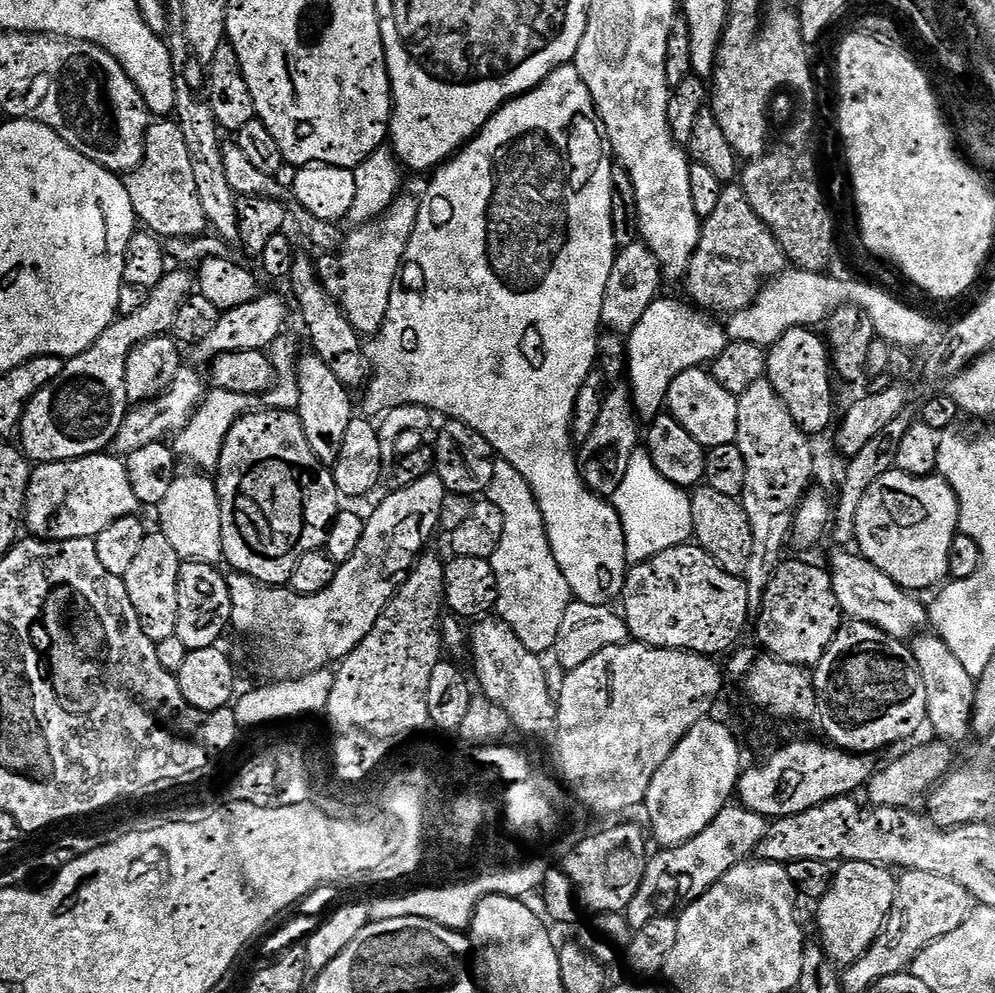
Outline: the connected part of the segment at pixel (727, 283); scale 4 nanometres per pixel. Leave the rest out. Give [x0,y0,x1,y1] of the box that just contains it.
[686,183,789,314]

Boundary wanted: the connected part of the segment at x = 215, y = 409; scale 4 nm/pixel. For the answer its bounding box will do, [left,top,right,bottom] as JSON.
[172,337,300,472]

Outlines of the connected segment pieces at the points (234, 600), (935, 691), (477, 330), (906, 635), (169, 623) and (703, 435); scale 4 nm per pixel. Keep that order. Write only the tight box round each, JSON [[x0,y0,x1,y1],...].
[[227,475,445,682],[910,632,977,744],[364,63,630,606],[832,550,930,642],[124,530,181,645],[666,367,738,449]]

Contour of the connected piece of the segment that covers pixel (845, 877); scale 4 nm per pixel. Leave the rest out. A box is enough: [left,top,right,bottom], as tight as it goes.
[816,860,897,966]

